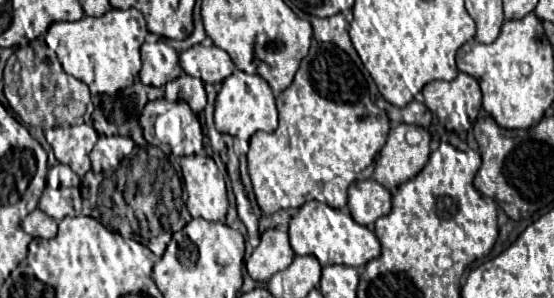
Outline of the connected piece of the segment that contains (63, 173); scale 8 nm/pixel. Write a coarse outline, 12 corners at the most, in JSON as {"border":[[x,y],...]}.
{"border":[[60,166],[60,184],[78,186],[80,178],[68,166]]}

